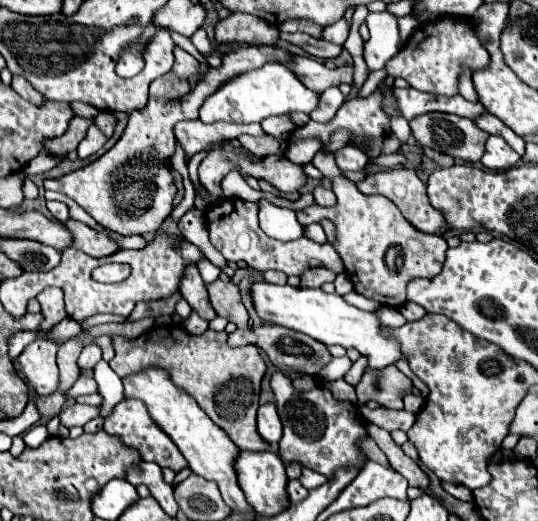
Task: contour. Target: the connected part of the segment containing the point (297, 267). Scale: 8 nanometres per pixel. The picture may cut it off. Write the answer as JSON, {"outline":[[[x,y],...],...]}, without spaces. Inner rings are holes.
{"outline":[[[226,199],[220,205],[208,207],[206,219],[208,219],[208,231],[212,235],[212,245],[226,257],[226,261],[246,261],[248,267],[260,273],[276,269],[286,275],[300,275],[302,271],[320,265],[336,273],[344,271],[342,267],[338,269],[338,253],[330,243],[320,245],[306,237],[284,243],[268,237],[258,225],[258,203],[248,203],[242,199]]]}

